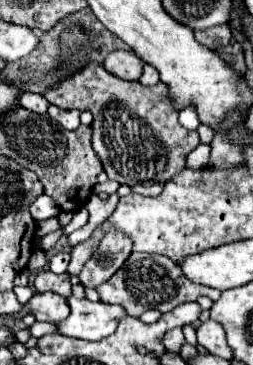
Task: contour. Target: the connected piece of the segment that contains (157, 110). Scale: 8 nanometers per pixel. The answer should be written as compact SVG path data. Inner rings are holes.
M87 62L79 72L49 86L43 96L63 110L69 106L93 114L93 148L107 176L119 184L131 188L135 184L165 184L185 168L187 154L197 148L197 132L189 132L179 124L179 112L173 108L163 82L155 86L127 82L107 72L103 64Z

